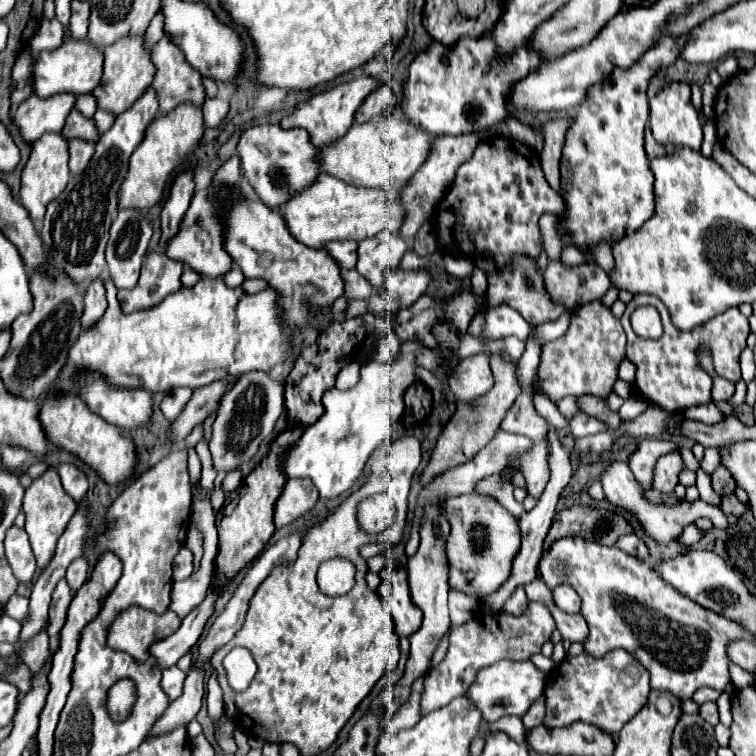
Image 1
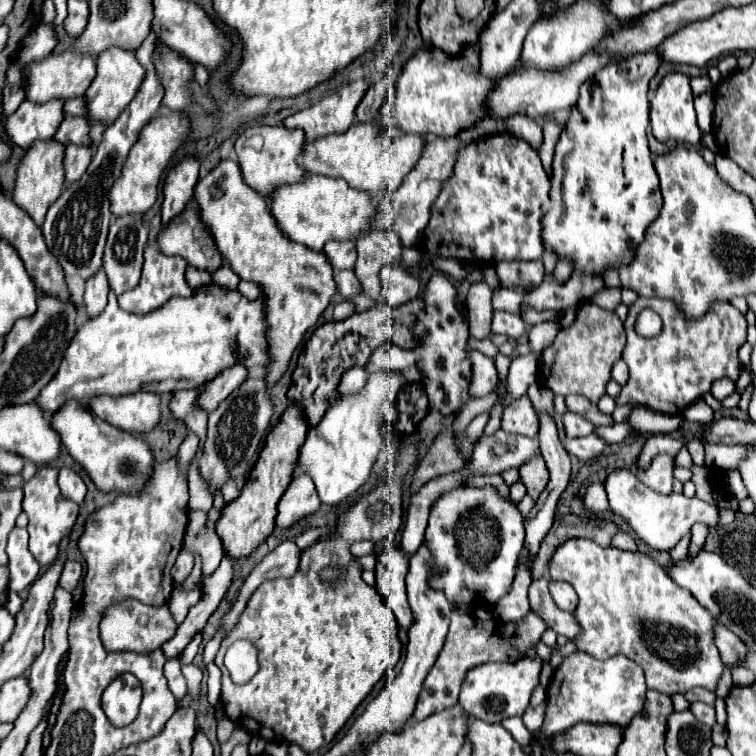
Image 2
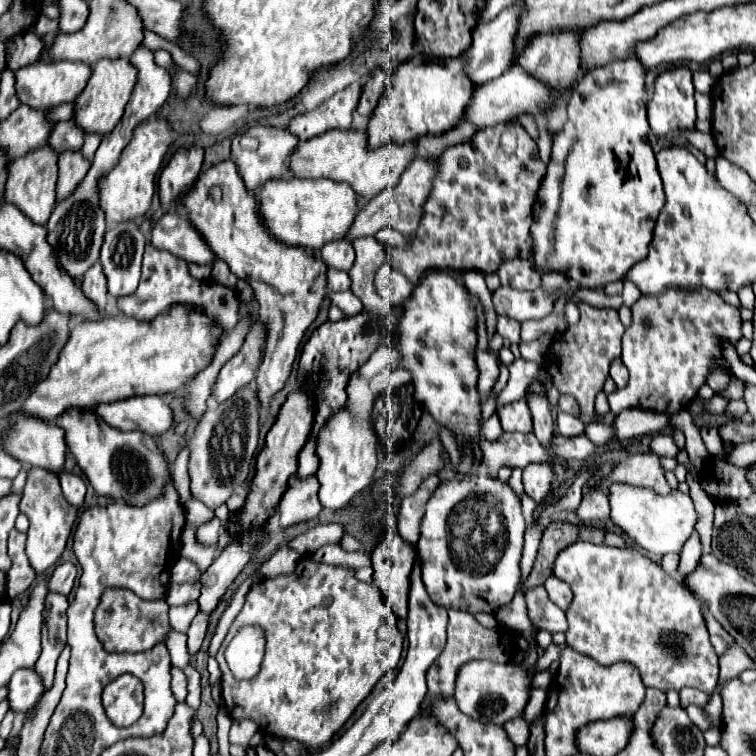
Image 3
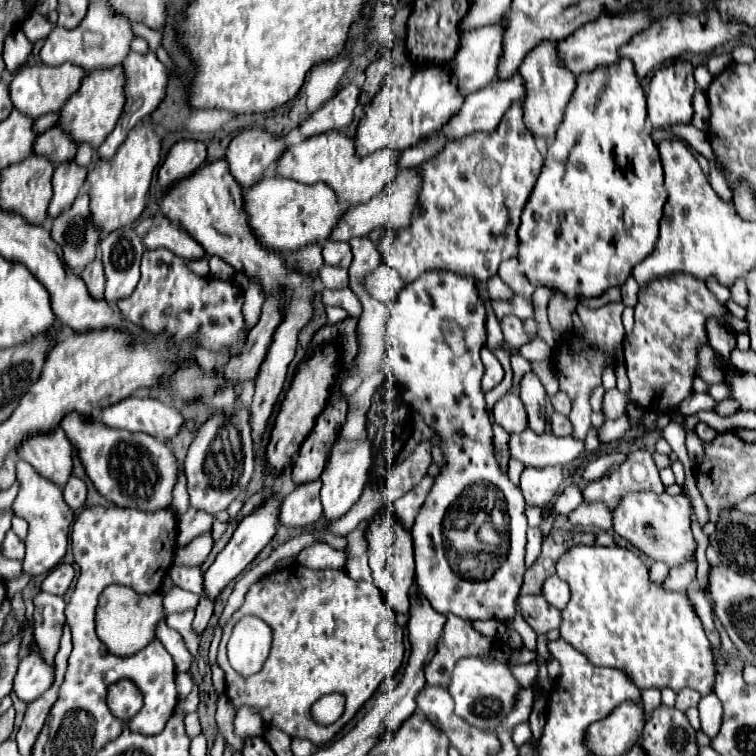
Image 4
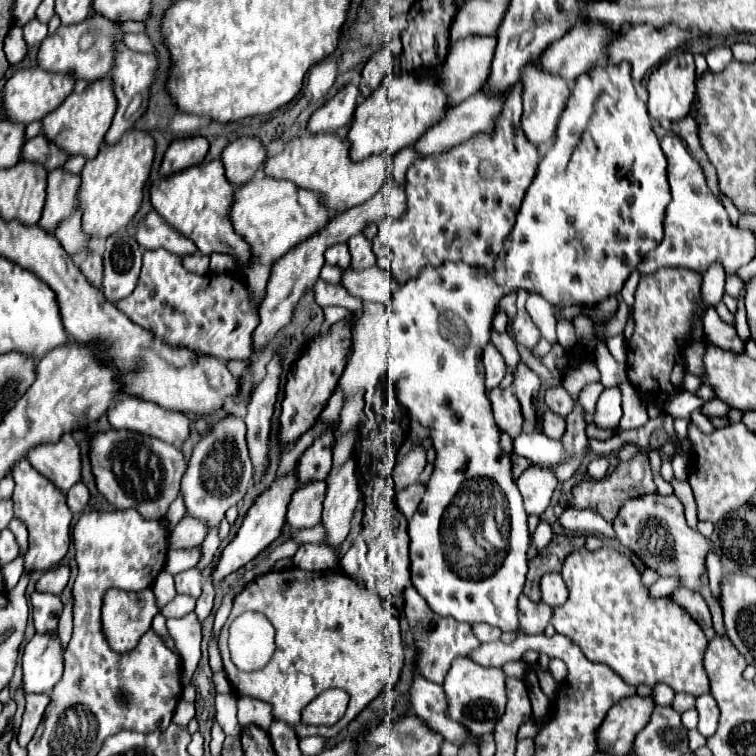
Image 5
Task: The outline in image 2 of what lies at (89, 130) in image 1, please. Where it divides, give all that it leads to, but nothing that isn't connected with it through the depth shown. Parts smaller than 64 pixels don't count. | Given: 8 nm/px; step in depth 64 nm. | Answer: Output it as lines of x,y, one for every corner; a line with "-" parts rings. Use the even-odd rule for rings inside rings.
64,118
62,124
58,126
56,134
54,134
54,140
58,140
64,146
68,146
68,142
76,144
76,146
88,146
90,144
88,130
90,130
88,120
84,120
84,118

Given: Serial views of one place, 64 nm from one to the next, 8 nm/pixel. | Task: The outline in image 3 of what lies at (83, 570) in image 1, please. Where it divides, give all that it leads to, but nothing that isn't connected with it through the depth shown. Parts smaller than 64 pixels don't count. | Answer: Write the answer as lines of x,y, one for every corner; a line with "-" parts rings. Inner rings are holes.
58,564
48,580
48,590
50,592
60,592
60,594
70,594
76,578
76,566
74,564

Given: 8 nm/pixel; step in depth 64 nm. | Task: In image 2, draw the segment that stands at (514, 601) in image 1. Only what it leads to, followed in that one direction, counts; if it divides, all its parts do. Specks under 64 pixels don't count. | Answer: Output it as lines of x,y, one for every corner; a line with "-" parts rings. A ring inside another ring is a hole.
524,548
520,554
520,560
518,560
518,572
516,572
512,590
494,608
494,614
498,614
498,618
504,622
518,622
530,612
530,604
526,598
528,586
532,582
528,564
530,564
530,552
528,552
528,548

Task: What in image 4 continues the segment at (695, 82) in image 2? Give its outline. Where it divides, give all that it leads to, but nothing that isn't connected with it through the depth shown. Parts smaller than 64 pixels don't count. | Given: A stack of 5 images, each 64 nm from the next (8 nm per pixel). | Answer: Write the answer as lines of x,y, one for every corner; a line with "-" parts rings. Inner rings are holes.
700,64
700,66
696,66
694,70
694,78
696,84
698,84
700,88
708,88
708,84
712,82
712,75
708,71
708,68
704,66
704,64

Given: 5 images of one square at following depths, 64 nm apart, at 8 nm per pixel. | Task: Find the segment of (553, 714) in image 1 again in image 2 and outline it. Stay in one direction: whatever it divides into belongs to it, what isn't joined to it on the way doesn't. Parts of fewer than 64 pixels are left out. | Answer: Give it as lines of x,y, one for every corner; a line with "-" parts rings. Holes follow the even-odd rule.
574,652
562,660
560,668
550,678
546,694
548,706
540,732
550,744
558,734
566,732
578,722
616,724
626,728
644,706
646,682
642,668
626,656
614,656
602,662
588,656
586,652

